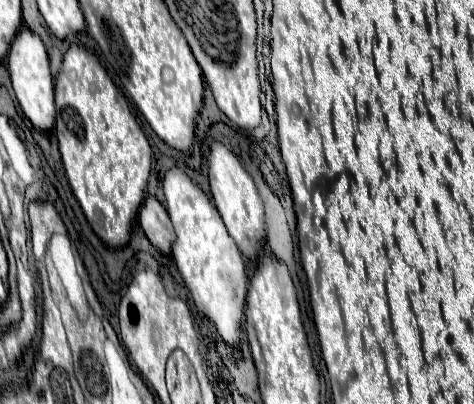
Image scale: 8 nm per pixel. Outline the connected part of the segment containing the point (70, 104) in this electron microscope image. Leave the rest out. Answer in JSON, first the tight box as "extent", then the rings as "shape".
{"extent":[56,44,152,248],"shape":[[[72,44],[56,76],[56,138],[68,184],[94,234],[110,248],[130,240],[132,220],[146,198],[152,150],[130,112],[128,100],[114,86],[98,58]]]}

